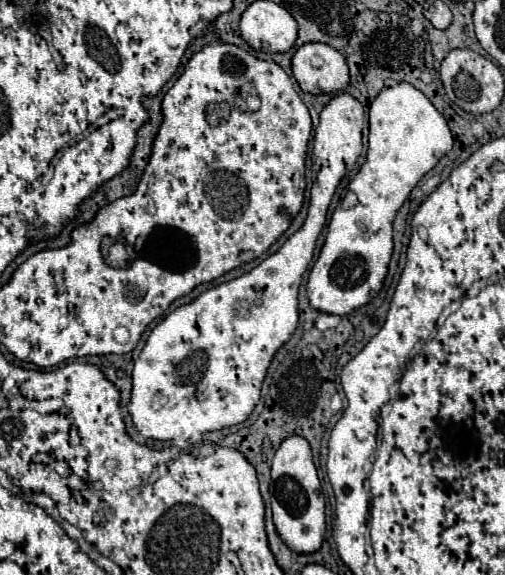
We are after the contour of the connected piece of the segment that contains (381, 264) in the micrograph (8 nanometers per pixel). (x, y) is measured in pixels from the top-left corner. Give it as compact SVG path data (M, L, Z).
M399 82L379 92L379 96L373 100L369 108L367 160L349 184L349 190L357 196L357 204L347 210L341 206L335 208L333 218L329 222L329 232L327 232L323 250L309 274L307 296L315 310L347 316L353 310L369 304L381 292L383 280L387 276L387 266L393 254L393 218L397 210L403 206L403 202L407 200L413 186L451 150L451 146L453 146L453 136L445 118L431 104L431 100L415 86L407 82Z

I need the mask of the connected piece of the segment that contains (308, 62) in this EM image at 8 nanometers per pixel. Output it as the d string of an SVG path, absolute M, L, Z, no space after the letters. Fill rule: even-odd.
M303 44L291 62L293 76L303 92L333 94L349 84L349 68L345 58L327 44Z

